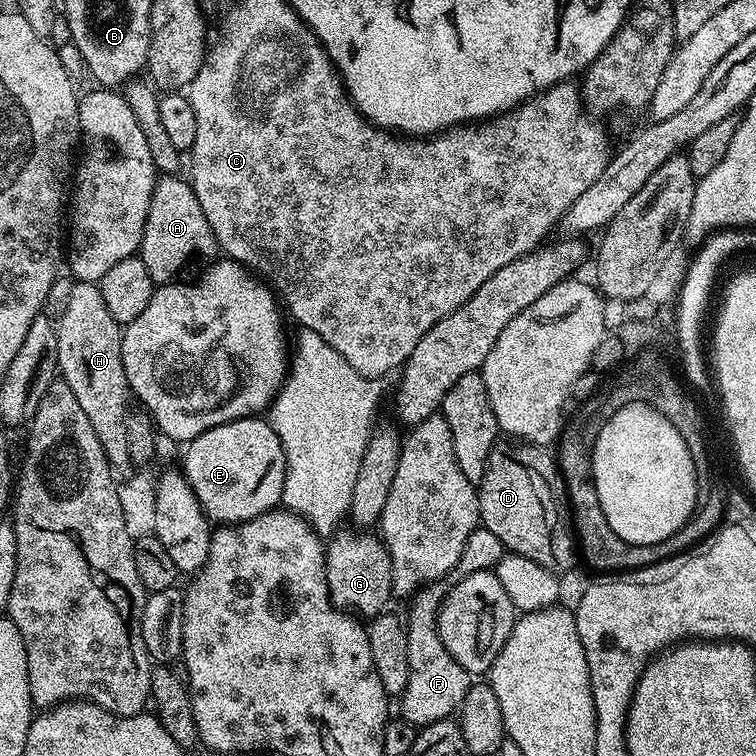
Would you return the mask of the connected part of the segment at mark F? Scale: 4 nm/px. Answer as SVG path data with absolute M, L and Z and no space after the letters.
M478 526L466 538L466 546L462 550L462 558L454 562L454 566L443 576L442 579L426 584L419 592L411 597L412 605L406 615L406 654L410 661L410 678L406 681L406 690L398 698L400 704L399 715L411 724L423 726L433 724L439 720L447 720L459 709L460 704L466 698L466 690L470 683L470 673L442 646L442 638L438 634L438 622L436 611L444 596L466 578L466 574L474 574L478 570L495 569L499 560L504 557L506 549L502 542L498 542L495 534L490 534L483 526Z

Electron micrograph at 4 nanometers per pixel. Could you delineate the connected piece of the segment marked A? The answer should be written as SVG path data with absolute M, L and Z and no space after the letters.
M166 174L157 179L146 226L143 228L138 255L143 266L149 271L152 282L158 286L173 281L177 277L176 272L192 254L210 256L218 250L210 222L198 203L191 183L180 178Z

